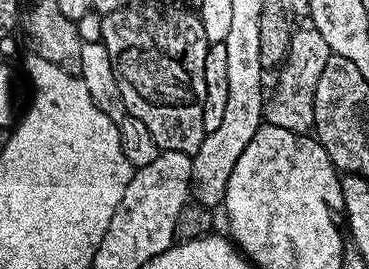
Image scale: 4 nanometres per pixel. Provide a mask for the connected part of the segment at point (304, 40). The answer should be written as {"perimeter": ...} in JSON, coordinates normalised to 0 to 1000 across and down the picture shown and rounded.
{"perimeter":[[[840,59],[802,86],[797,134],[786,156],[778,219],[753,264],[756,297],[740,335],[740,357],[726,353],[713,390],[715,450],[745,468],[764,468],[799,494],[835,494],[854,465],[854,349],[873,264],[902,201],[889,160]]]}

